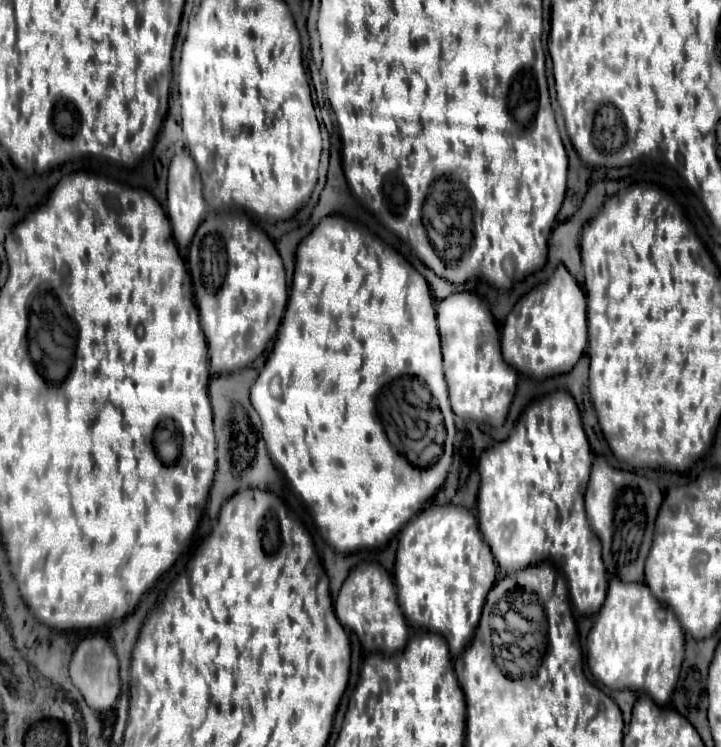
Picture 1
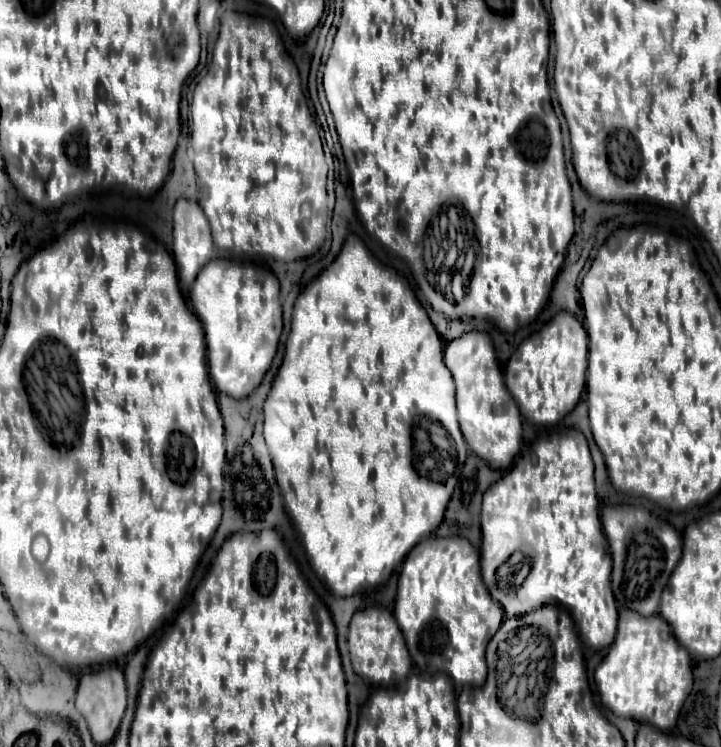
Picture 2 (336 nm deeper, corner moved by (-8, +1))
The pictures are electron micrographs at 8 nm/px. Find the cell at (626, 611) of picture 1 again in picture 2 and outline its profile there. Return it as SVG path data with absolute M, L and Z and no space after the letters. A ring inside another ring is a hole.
M630 609L620 611L616 639L596 667L594 677L602 703L610 707L614 715L646 721L662 731L674 729L678 713L692 691L690 655L674 639L670 625L658 615L644 617ZM668 635L670 641L666 639Z

